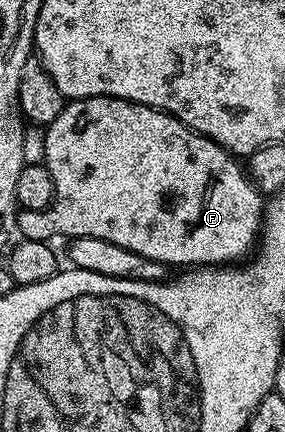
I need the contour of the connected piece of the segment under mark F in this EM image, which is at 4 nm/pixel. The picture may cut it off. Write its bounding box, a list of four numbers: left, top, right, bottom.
[18,97,265,267]

